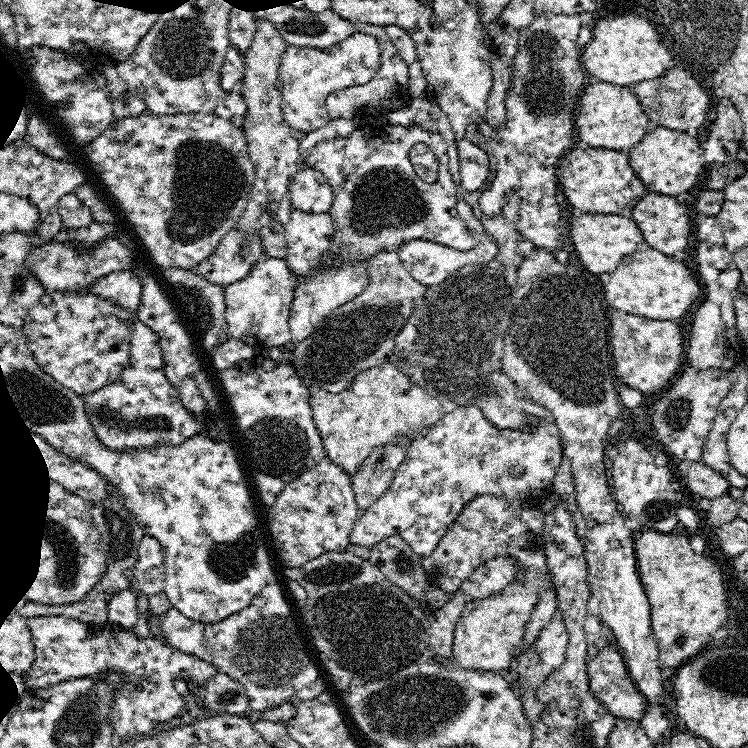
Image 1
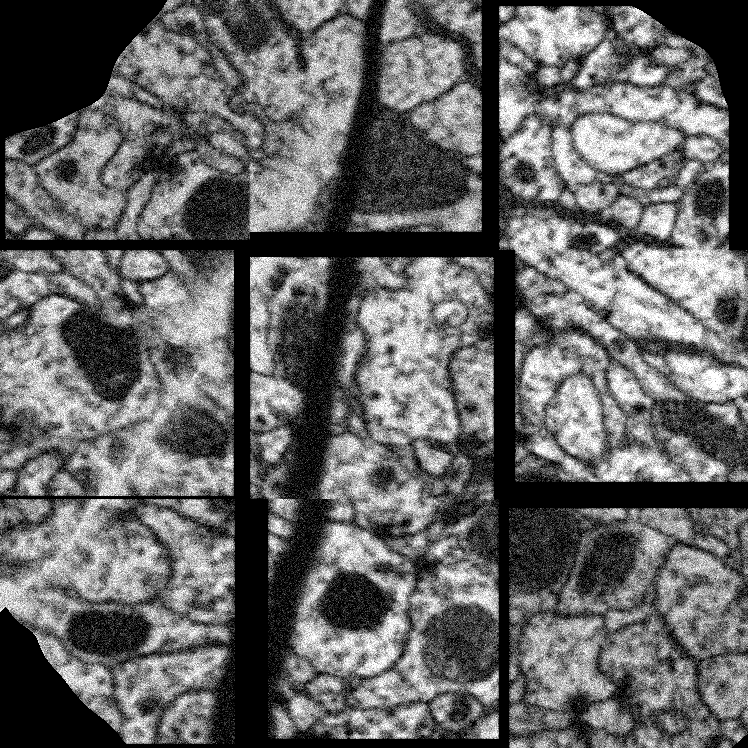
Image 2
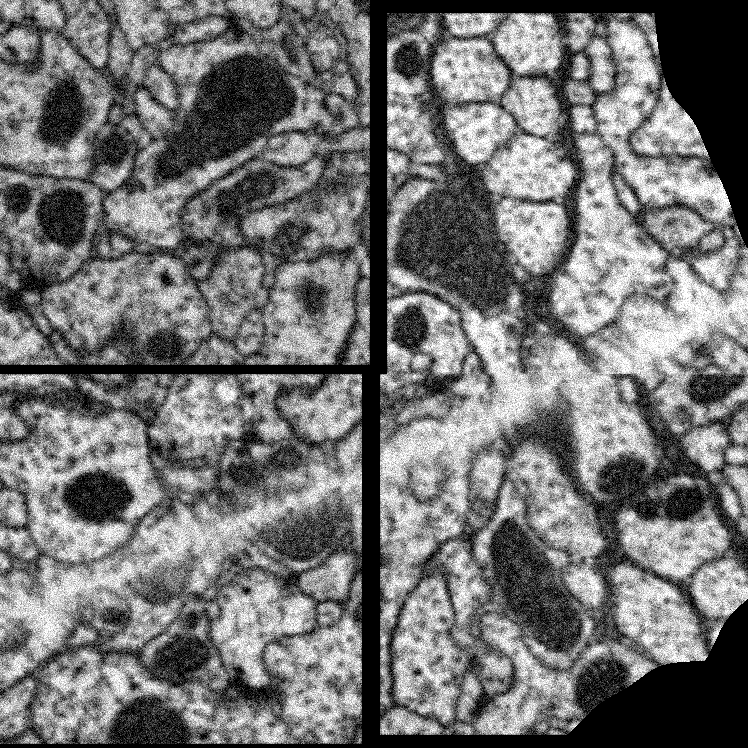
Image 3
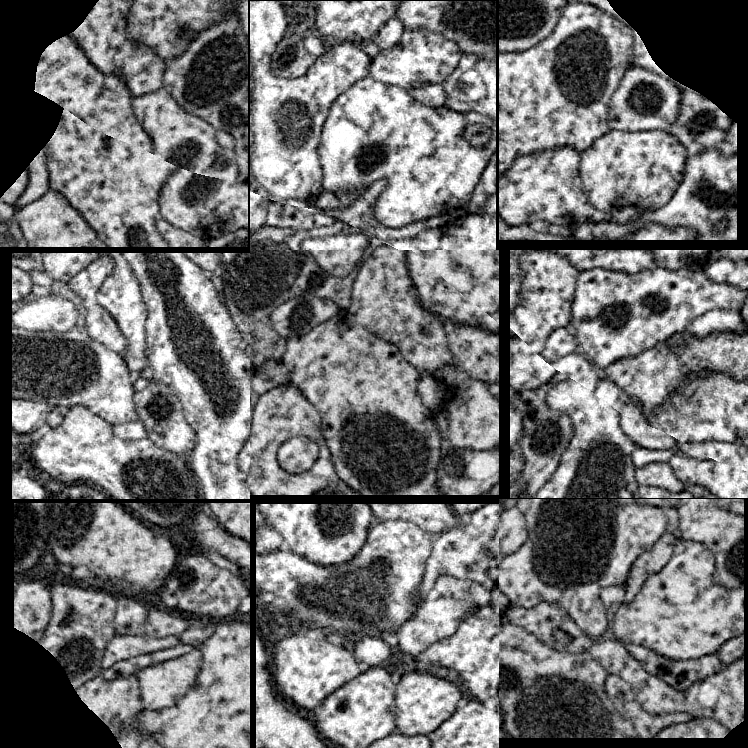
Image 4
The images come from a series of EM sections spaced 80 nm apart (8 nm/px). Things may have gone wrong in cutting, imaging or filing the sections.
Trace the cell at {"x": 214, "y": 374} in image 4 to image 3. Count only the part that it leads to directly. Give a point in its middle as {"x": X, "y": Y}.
{"x": 117, "y": 728}

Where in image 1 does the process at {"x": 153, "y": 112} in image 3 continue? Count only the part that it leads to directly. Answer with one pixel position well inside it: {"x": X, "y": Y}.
{"x": 322, "y": 290}

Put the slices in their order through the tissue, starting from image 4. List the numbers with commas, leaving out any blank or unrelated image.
4, 3, 2, 1

